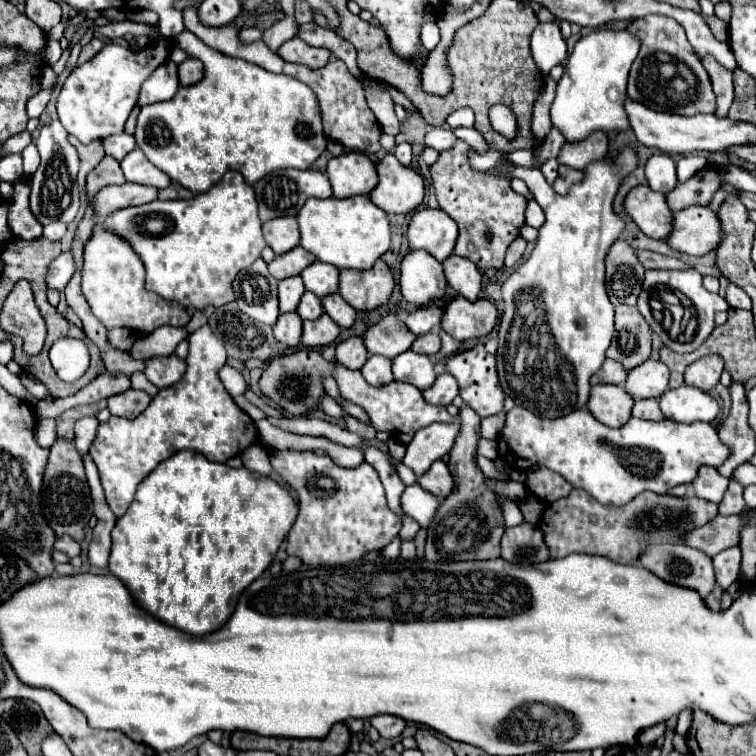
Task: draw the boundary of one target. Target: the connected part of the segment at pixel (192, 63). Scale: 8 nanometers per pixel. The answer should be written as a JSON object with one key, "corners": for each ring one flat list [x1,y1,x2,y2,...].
{"corners":[[189,56,183,64,179,64,179,82,181,86,191,86,203,78,203,62,199,58]]}

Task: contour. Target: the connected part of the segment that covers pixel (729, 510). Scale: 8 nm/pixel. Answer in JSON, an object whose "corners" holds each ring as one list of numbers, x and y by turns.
{"corners":[[731,482,721,504,719,504,719,514,721,516,731,516,731,514,741,514,745,512,745,502,743,502,743,486,737,482]]}

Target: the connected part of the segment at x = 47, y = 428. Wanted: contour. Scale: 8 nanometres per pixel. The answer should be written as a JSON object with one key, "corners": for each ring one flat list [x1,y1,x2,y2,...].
{"corners":[[51,418,39,420,37,422,37,430,35,430,35,438,37,438,39,446,49,448,55,442,55,438,57,438,57,434,55,434,55,420,51,420]]}

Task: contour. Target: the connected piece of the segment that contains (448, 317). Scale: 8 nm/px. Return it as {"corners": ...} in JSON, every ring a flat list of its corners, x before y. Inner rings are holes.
{"corners":[[457,296,453,298,445,312,443,312,443,318,441,318,441,328,453,336,455,340,471,340,471,338,481,338,481,336,487,336,495,324,497,324,497,308,491,300,485,300,485,298,479,298,477,302,467,302,463,296]]}

